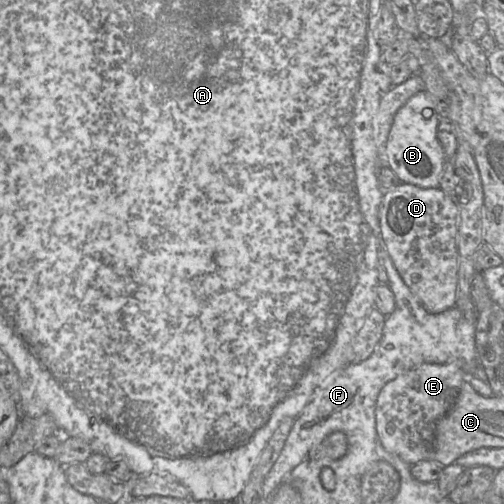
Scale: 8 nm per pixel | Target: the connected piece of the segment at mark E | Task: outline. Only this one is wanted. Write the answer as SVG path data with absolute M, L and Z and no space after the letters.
M423 363L388 382L375 407L376 431L384 449L411 466L429 459L436 426L452 408L466 375L455 363Z

